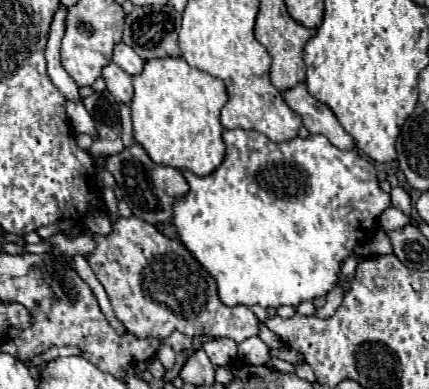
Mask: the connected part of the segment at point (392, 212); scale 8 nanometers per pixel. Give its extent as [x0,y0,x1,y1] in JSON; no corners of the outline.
[379,207,410,232]

